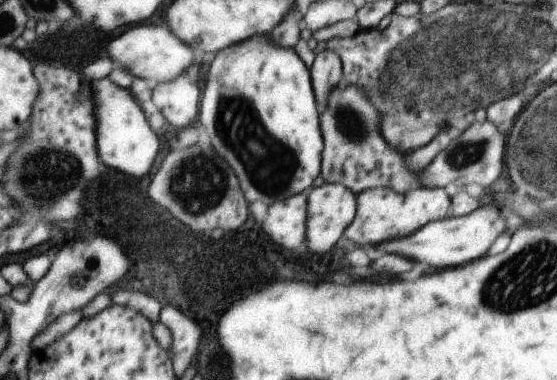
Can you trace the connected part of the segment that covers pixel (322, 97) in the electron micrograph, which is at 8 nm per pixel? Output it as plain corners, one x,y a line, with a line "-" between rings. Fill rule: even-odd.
334,52
317,53
311,64
311,83
314,85
316,105
322,111
328,94
336,88
341,78
341,63

